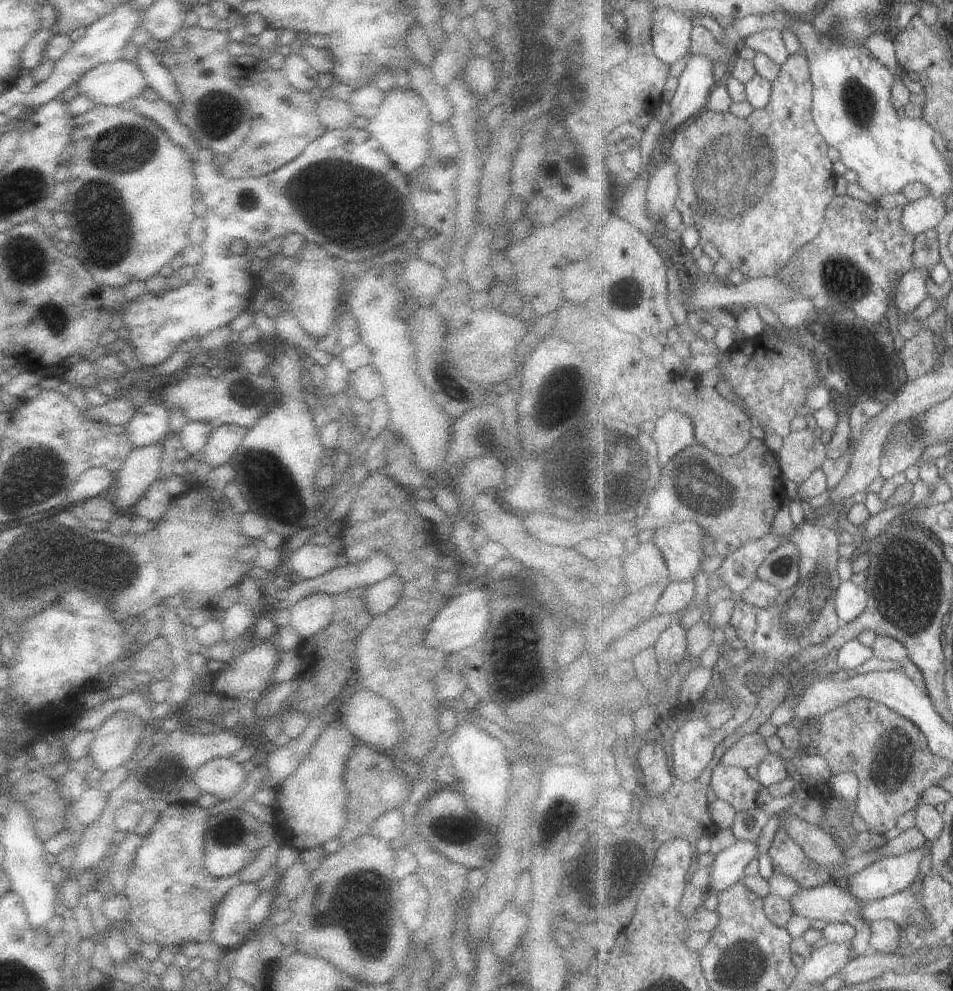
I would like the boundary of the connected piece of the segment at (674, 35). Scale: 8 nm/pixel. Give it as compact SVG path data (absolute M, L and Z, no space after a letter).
M670 7L656 10L653 24L653 46L660 60L673 65L688 56L692 48L694 24L689 15Z

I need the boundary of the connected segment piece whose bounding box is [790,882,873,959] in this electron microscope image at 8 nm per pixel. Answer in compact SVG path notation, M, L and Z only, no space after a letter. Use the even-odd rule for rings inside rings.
M832 882L828 885L819 886L816 888L806 888L800 890L794 900L790 901L793 906L794 915L806 916L812 920L824 919L829 923L852 923L858 929L857 937L854 942L854 959L872 951L871 938L872 921L866 920L862 916L862 908L867 902L856 898L850 890L848 890L844 882Z

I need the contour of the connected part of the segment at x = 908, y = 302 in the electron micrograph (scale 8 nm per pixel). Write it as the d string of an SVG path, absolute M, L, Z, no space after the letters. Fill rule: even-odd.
M916 268L901 280L897 290L897 307L906 314L914 314L926 298L930 298L930 269Z

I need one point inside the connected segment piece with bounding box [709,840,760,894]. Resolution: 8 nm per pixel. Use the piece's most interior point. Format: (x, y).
(730, 867)

